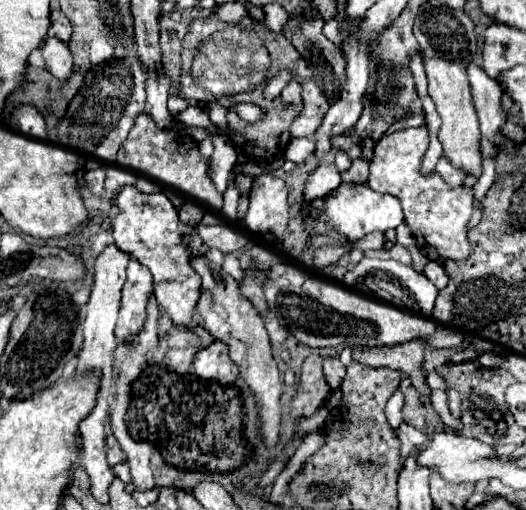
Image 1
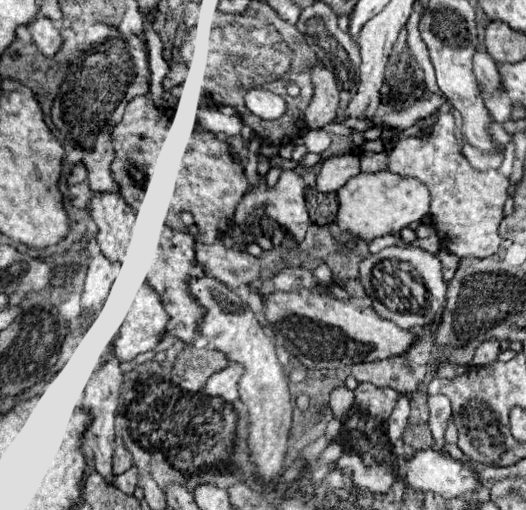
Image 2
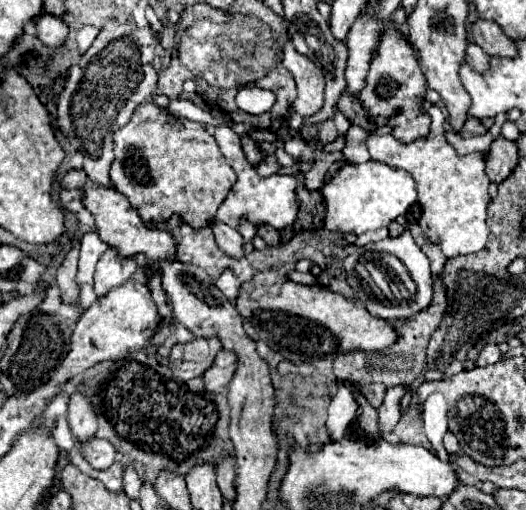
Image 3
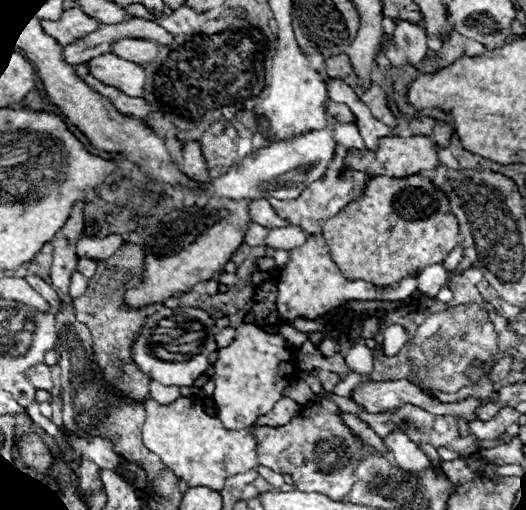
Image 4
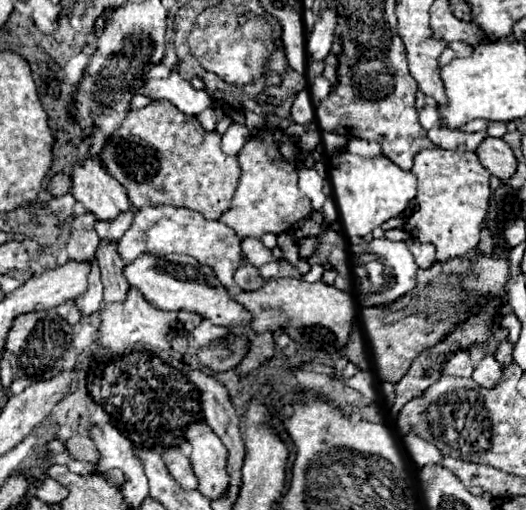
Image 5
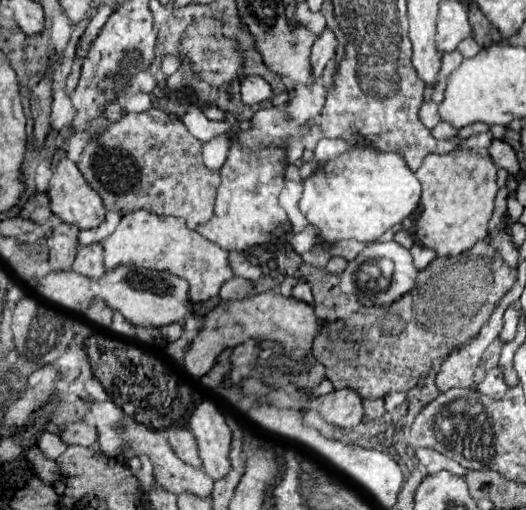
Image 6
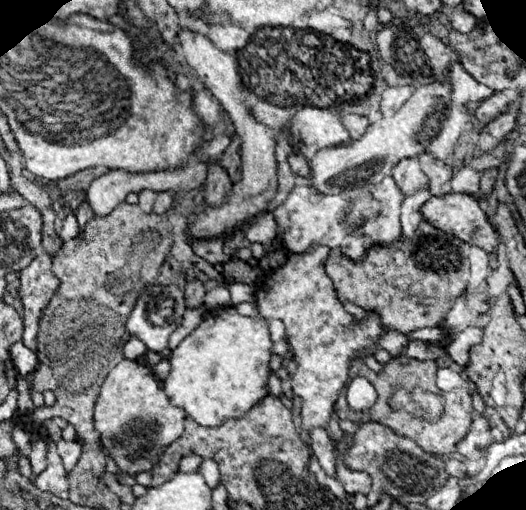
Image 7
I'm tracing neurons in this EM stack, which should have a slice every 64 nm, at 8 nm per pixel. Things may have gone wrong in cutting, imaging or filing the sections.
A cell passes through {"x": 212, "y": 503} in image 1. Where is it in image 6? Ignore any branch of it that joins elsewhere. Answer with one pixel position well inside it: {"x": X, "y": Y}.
{"x": 207, "y": 422}

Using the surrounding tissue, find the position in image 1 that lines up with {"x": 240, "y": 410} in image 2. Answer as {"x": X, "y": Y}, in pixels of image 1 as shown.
{"x": 235, "y": 393}

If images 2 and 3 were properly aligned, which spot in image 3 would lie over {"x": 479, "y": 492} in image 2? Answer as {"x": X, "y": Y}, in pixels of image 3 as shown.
{"x": 476, "y": 491}

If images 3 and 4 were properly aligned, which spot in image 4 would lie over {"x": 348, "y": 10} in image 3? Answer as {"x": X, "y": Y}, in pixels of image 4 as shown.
{"x": 410, "y": 468}

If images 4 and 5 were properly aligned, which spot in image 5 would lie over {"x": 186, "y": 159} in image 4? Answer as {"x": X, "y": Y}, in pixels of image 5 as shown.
{"x": 245, "y": 371}

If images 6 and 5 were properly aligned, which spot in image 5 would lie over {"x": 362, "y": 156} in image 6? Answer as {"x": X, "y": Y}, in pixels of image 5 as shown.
{"x": 355, "y": 152}

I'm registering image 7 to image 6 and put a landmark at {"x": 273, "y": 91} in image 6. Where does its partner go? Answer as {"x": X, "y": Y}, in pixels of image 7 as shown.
{"x": 345, "y": 405}

